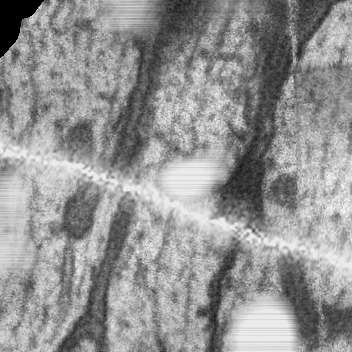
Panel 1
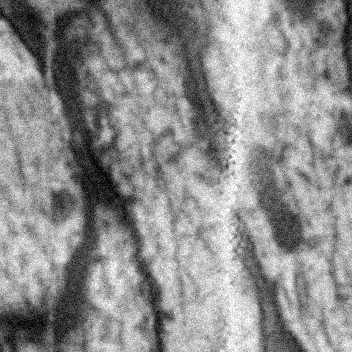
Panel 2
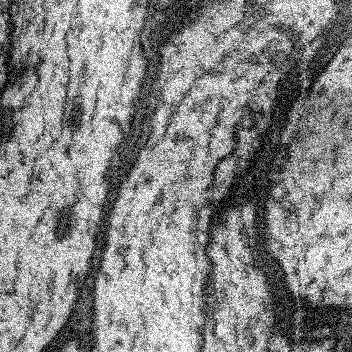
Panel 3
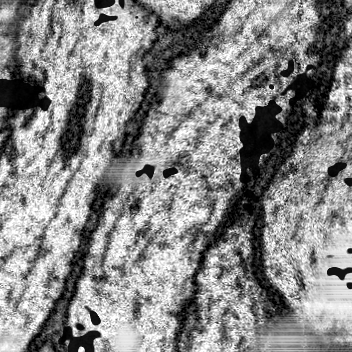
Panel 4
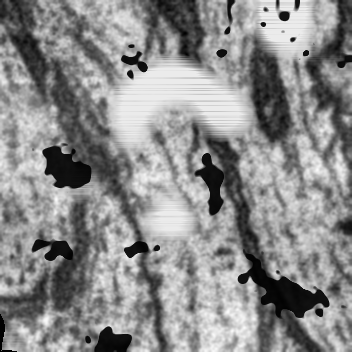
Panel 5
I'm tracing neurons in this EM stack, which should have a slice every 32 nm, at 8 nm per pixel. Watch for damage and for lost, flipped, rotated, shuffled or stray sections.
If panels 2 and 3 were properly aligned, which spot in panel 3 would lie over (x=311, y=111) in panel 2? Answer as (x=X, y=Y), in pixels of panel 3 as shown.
(x=39, y=105)

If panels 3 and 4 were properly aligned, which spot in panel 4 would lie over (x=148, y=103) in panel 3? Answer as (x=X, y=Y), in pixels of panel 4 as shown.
(x=142, y=126)

